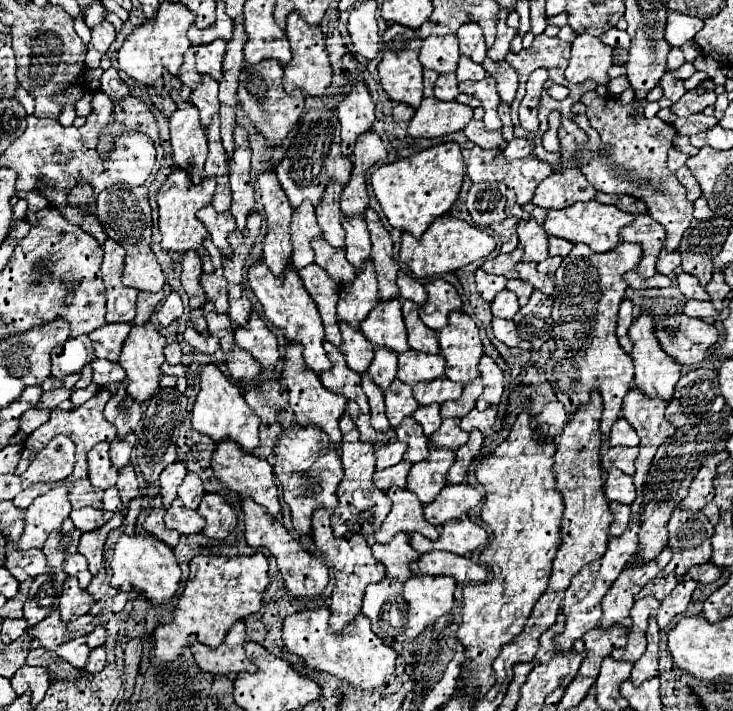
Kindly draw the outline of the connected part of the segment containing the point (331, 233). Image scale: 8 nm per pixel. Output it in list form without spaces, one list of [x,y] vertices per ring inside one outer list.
[[[331,179],[325,187],[325,193],[321,197],[321,203],[315,209],[317,223],[323,231],[323,237],[329,245],[343,249],[345,247],[345,233],[341,227],[341,209],[339,209],[339,195],[343,185],[335,179]]]

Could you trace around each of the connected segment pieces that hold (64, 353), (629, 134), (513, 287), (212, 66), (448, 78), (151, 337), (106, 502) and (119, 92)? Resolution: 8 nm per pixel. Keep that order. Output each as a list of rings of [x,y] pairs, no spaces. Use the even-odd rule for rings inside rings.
[[[87,335],[69,337],[63,345],[51,351],[51,375],[63,379],[81,369],[93,359],[93,343]]]
[[[587,91],[581,97],[581,103],[587,107],[591,127],[601,137],[601,149],[595,151],[587,163],[579,165],[581,173],[597,191],[621,193],[641,199],[647,205],[649,215],[667,229],[665,249],[677,251],[679,241],[693,219],[693,203],[685,197],[687,189],[677,181],[675,173],[667,169],[667,151],[671,149],[673,137],[677,135],[675,127],[661,121],[659,117],[645,119],[643,109],[647,103],[619,105],[611,95],[599,97],[597,91]],[[633,109],[639,109],[639,115],[631,117]],[[605,147],[611,147],[611,153],[603,153]]]
[[[511,279],[511,281],[507,281],[507,289],[517,293],[521,307],[527,305],[527,301],[529,301],[529,297],[531,297],[531,293],[533,293],[533,287],[531,287],[527,281],[521,281],[521,279]]]
[[[215,39],[213,43],[207,45],[197,45],[193,47],[197,55],[197,71],[201,75],[211,75],[213,79],[221,79],[221,59],[225,55],[225,41]]]
[[[455,73],[439,75],[439,79],[435,83],[435,97],[441,101],[455,101],[457,95],[459,95],[459,89],[457,89]]]
[[[145,323],[145,325],[131,325],[131,333],[127,335],[123,349],[121,349],[121,357],[119,357],[119,365],[125,369],[127,373],[127,393],[131,399],[135,399],[137,403],[145,403],[149,399],[153,399],[157,395],[159,381],[161,381],[161,365],[165,361],[165,337],[159,335],[159,331],[155,329],[153,323]]]
[[[117,487],[105,489],[105,495],[103,495],[103,509],[113,511],[113,513],[123,509],[123,503],[121,503],[121,499],[119,499],[119,495],[117,495]]]
[[[111,67],[111,69],[107,69],[105,73],[103,73],[103,77],[101,77],[101,87],[99,87],[103,93],[107,93],[107,97],[111,99],[111,101],[119,101],[119,99],[123,99],[125,95],[129,95],[129,87],[127,87],[127,83],[119,77],[119,71],[115,69],[115,67]]]

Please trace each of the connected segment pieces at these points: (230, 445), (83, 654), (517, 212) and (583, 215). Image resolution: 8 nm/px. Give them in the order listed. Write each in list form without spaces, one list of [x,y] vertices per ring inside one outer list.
[[[223,439],[221,443],[217,443],[217,449],[213,451],[213,463],[211,463],[215,477],[229,487],[231,491],[243,495],[243,497],[253,497],[255,503],[263,505],[267,509],[269,515],[279,517],[281,515],[281,505],[279,505],[279,497],[277,497],[277,487],[275,487],[275,479],[273,479],[273,469],[267,463],[267,459],[259,459],[253,453],[241,451],[241,447],[231,441],[231,439]]]
[[[77,637],[77,639],[71,639],[69,643],[63,643],[61,647],[57,647],[57,655],[71,663],[75,669],[85,669],[85,665],[89,663],[89,647],[87,647],[87,641],[85,637]]]
[[[511,189],[506,191],[505,197],[507,199],[505,207],[506,215],[509,215],[509,217],[517,217],[517,219],[529,219],[529,217],[531,217],[527,211],[523,211],[521,205],[517,205],[517,201],[515,201],[515,193],[511,191]]]
[[[591,199],[587,203],[575,203],[571,207],[567,207],[567,209],[551,209],[551,211],[547,211],[543,229],[553,237],[563,237],[563,239],[567,239],[571,243],[585,243],[593,251],[605,253],[605,251],[611,251],[611,249],[617,247],[619,231],[625,225],[629,225],[633,219],[635,219],[635,215],[631,215],[631,213],[625,213],[625,211],[613,207],[613,205],[603,205],[603,203],[597,203],[595,199]]]

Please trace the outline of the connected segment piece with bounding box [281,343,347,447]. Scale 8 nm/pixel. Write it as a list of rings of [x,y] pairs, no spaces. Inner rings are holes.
[[[291,343],[291,345],[287,347],[287,353],[285,353],[285,357],[283,357],[283,373],[281,373],[281,377],[283,377],[285,383],[287,383],[289,405],[291,405],[291,409],[295,411],[297,423],[299,423],[301,427],[307,427],[307,425],[311,425],[311,423],[317,425],[317,427],[321,427],[321,429],[329,435],[331,443],[333,443],[335,447],[339,447],[339,443],[341,443],[339,419],[341,419],[341,415],[343,415],[343,411],[345,411],[347,399],[345,399],[343,395],[337,395],[337,393],[327,391],[327,389],[323,387],[323,383],[319,381],[319,377],[313,375],[313,371],[311,371],[311,369],[305,365],[305,361],[303,361],[303,347],[301,347],[301,343]]]

